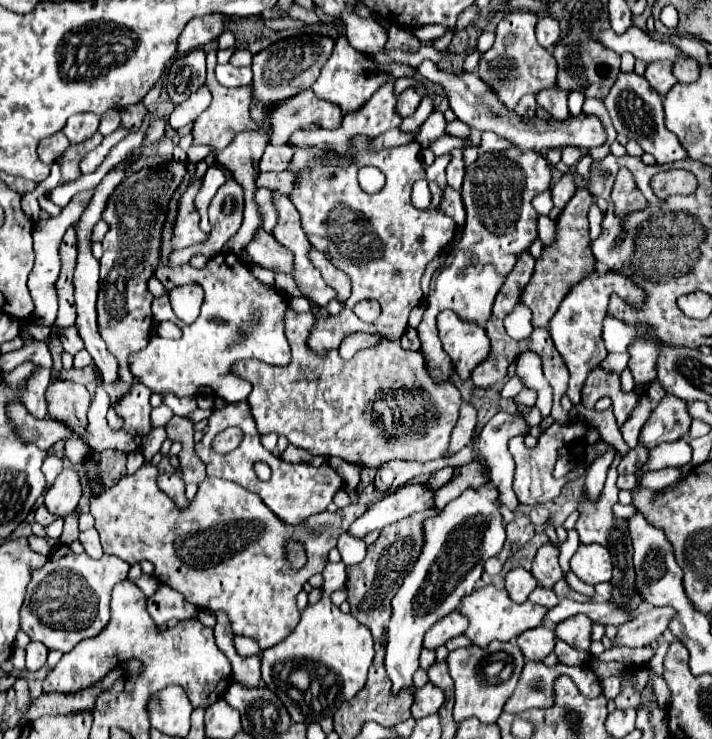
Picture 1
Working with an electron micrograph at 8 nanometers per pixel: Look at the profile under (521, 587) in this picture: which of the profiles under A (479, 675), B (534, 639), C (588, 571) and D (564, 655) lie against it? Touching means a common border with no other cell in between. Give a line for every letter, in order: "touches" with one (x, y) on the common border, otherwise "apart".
A: apart
B: apart
C: apart
D: apart

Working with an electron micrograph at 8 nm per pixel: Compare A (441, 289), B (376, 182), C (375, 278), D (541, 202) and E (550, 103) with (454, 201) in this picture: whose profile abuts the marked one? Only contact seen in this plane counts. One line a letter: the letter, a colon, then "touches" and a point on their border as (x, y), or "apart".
A: touches (464, 208)
B: apart
C: touches (445, 213)
D: apart
E: apart

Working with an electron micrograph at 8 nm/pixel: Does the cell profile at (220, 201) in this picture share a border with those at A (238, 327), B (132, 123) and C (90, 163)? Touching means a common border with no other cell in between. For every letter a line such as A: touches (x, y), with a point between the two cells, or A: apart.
A: touches (178, 265)
B: apart
C: apart

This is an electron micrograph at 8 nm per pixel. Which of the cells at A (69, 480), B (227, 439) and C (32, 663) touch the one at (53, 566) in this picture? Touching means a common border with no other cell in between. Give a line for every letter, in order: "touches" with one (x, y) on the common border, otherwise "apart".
A: apart
B: apart
C: touches (42, 643)

